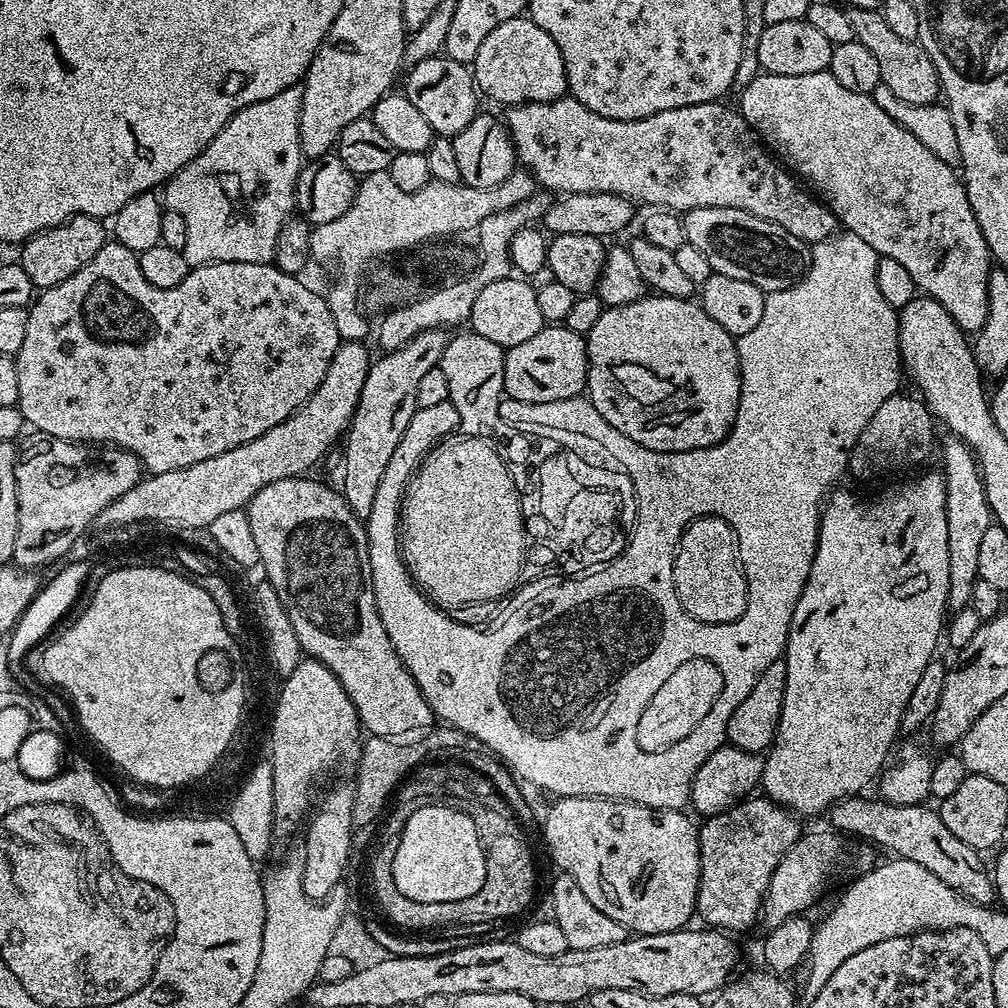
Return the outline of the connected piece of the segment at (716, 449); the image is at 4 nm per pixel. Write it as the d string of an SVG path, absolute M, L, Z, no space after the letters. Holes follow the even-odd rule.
M847 230L837 231L830 238L818 241L818 243L811 245L810 251L812 262L808 266L808 271L804 273L804 279L786 290L767 293L764 298L764 305L762 306L762 318L758 321L758 326L754 326L754 330L750 330L750 334L742 334L736 340L736 349L738 350L738 358L740 359L740 405L738 406L738 414L736 415L736 421L730 430L730 434L720 444L715 444L709 448L699 448L698 450L686 450L685 452L659 452L658 450L650 450L646 446L638 446L638 442L634 442L634 438L626 438L626 434L622 434L622 430L610 426L610 422L606 422L606 418L602 418L602 414L598 414L598 410L592 405L591 400L585 398L583 395L578 395L574 398L562 398L558 402L518 402L517 400L509 400L507 398L500 401L501 425L507 428L508 424L509 430L512 431L512 449L506 452L506 455L503 455L504 473L508 475L508 480L512 484L512 490L514 490L514 497L518 505L518 514L521 515L521 545L523 546L523 550L520 555L520 565L517 567L517 582L538 582L538 580L544 580L544 578L554 578L554 576L560 576L560 574L564 576L566 574L566 576L570 576L570 579L560 578L560 580L568 580L569 582L569 584L564 584L564 589L553 589L550 593L545 592L542 596L536 596L534 600L529 601L529 604L520 608L520 611L515 614L503 614L493 632L488 632L484 636L480 636L480 632L472 632L469 628L456 628L456 624L448 624L448 620L444 620L444 616L436 616L436 612L432 612L432 608L428 608L428 604L424 604L424 600L420 600L420 596L416 596L416 592L410 591L408 588L408 579L404 577L404 574L390 576L384 566L370 566L370 574L374 582L374 598L378 602L378 614L382 618L382 626L386 630L386 634L390 638L394 650L402 658L406 670L410 670L414 682L418 682L418 686L422 690L426 702L432 708L433 713L439 719L441 716L446 722L445 725L457 728L460 732L464 732L467 736L472 736L476 740L481 740L495 756L500 757L516 773L517 777L525 785L533 784L536 788L545 788L546 791L553 792L553 797L556 798L566 796L603 796L610 800L629 800L632 804L644 804L648 808L683 809L685 807L683 804L687 805L691 801L692 779L694 778L694 774L698 774L698 766L702 766L702 762L706 762L706 758L710 758L710 754L714 754L714 750L725 747L725 736L727 734L727 723L730 721L730 714L734 713L734 710L745 701L746 694L750 693L750 690L753 689L755 682L761 677L762 672L766 670L766 666L770 666L772 662L783 657L784 647L788 644L788 631L790 630L790 622L794 614L794 606L798 606L798 598L802 598L802 590L806 586L808 575L810 574L810 566L814 562L816 543L818 542L818 534L820 533L820 513L830 493L833 491L834 485L832 483L844 471L846 473L849 471L850 457L856 449L860 432L866 430L866 422L870 422L870 418L874 418L874 413L877 412L878 406L882 406L882 402L886 402L886 398L897 395L901 391L900 376L902 380L900 343L898 342L898 322L900 321L900 317L897 309L892 308L890 302L886 302L886 298L882 298L882 290L878 290L878 262L880 261L880 257L876 255L873 248L866 246L866 242L862 242L862 238L858 238ZM572 436L586 436L588 439L593 440L598 447L604 448L604 460L595 460L590 453L576 448L575 442L572 441ZM721 507L726 512L727 518L733 520L735 523L735 534L738 537L739 564L743 568L745 582L748 584L748 604L745 606L745 612L736 621L732 621L729 624L704 624L701 621L696 621L680 605L678 594L675 592L672 567L674 566L680 536L686 528L696 519L700 519L703 516L712 516Z

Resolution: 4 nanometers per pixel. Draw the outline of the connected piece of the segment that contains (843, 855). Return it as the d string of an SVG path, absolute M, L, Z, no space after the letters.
M835 831L808 832L786 850L782 862L774 870L770 878L768 893L762 901L762 924L771 930L791 916L807 913L807 908L816 903L824 892L824 883L840 868L840 863L847 858L848 852Z

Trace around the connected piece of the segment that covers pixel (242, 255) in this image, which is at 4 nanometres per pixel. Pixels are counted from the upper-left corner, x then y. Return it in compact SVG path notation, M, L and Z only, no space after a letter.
M302 87L287 88L274 98L254 102L235 112L222 130L182 171L174 174L162 188L167 211L182 214L186 221L186 246L183 254L190 266L218 262L270 264L276 258L278 234L294 212L296 179L300 177L300 111Z

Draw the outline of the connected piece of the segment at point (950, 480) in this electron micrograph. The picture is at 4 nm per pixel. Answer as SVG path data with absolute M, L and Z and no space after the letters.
M948 438L940 452L944 463L942 475L946 486L946 547L950 557L950 586L948 587L949 613L969 607L972 603L974 586L980 579L978 553L980 539L992 523L992 511L986 498L984 480L980 477L980 465L971 448L959 438Z

